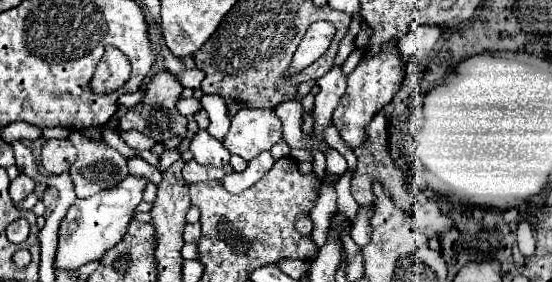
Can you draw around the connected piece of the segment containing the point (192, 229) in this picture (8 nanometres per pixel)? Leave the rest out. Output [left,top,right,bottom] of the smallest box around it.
[184,222,200,244]

